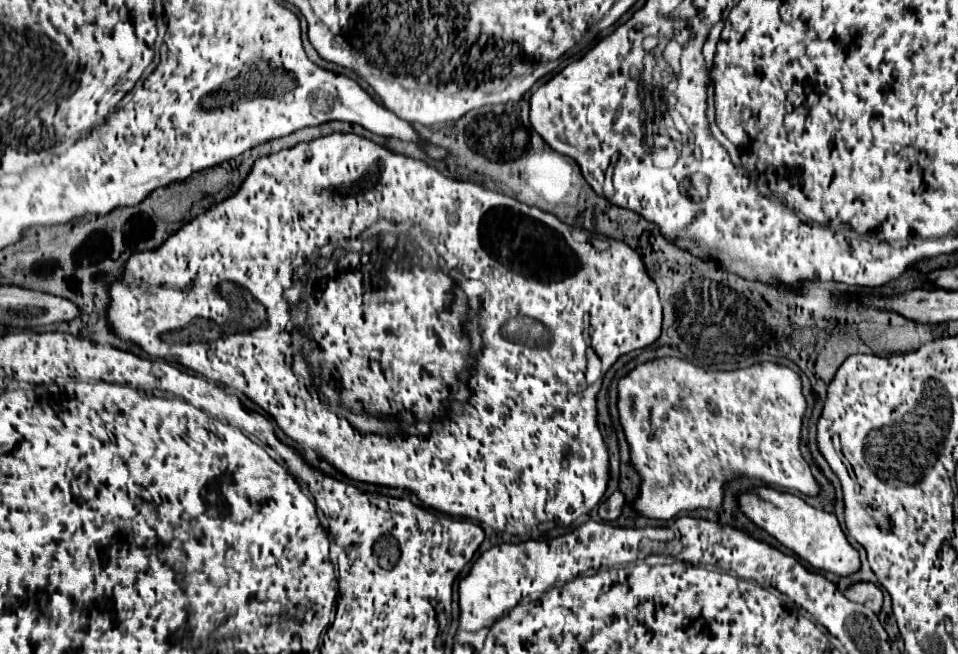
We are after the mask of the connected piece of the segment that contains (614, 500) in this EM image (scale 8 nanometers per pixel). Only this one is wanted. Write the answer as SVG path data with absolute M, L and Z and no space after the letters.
M620 491L612 493L612 495L610 495L604 503L600 503L600 507L598 507L600 519L604 519L604 521L614 521L614 519L620 515L622 505L624 505L624 495L622 495Z

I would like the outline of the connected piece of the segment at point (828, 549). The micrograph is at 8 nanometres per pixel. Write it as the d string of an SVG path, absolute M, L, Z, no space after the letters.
M760 487L752 493L740 495L740 507L758 527L776 537L784 547L792 549L802 561L810 563L814 569L830 571L838 577L848 577L860 571L860 553L850 545L834 513L814 509L800 497L780 493L770 487Z

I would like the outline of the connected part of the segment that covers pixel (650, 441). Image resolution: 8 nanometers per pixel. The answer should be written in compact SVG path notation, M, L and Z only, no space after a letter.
M658 357L658 359L636 365L628 375L624 375L618 381L618 415L620 415L620 423L622 423L622 429L624 429L628 447L630 447L631 461L641 478L638 495L632 501L632 509L642 517L660 519L660 521L670 521L680 511L696 511L696 509L712 509L714 511L716 505L718 507L722 505L726 483L732 483L734 479L742 479L742 477L758 477L766 485L798 489L804 495L816 497L816 479L810 471L810 465L804 461L804 457L800 453L800 433L802 433L804 413L806 413L806 399L802 395L802 377L798 371L794 371L782 363L764 361L764 363L736 369L736 371L712 371L712 369L704 369L688 359Z

